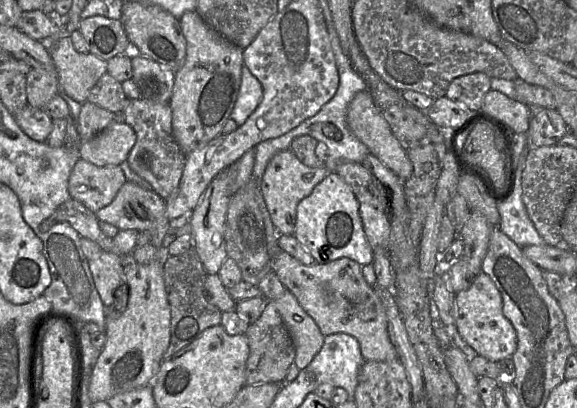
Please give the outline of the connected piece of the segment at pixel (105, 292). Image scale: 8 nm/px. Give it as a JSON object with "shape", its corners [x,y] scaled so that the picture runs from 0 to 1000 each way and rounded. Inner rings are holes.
{"shape":[[[177,615],[172,630],[153,642],[179,745],[184,752],[194,750],[205,721],[211,735],[215,718],[206,713],[206,703],[218,696],[215,632],[199,620]]]}

